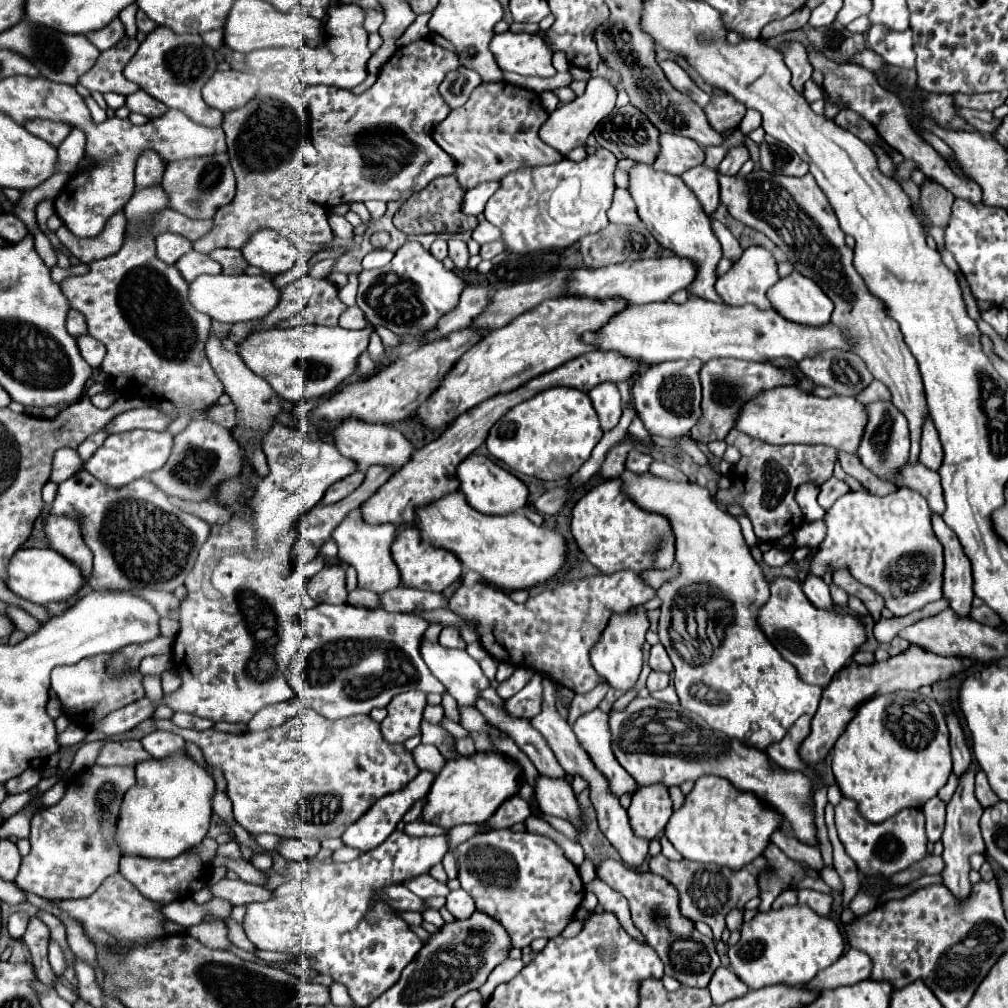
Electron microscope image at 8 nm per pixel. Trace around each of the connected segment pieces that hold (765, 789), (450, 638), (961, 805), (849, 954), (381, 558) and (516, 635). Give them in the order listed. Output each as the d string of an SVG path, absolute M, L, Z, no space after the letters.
M638 697L626 711L610 711L610 731L616 759L638 785L664 783L666 787L678 787L684 781L696 781L704 775L724 777L742 791L752 791L782 811L798 841L820 847L812 781L800 771L786 771L772 765L764 751L722 735L722 731L708 727L700 715L686 711L682 705L670 705L654 697Z
M444 627L442 633L440 633L440 645L442 647L448 647L448 649L464 649L466 643L462 641L460 633L452 627Z
M968 769L964 773L964 777L960 777L958 787L946 807L946 829L942 833L942 843L944 843L944 853L942 859L946 863L942 877L944 877L944 885L956 895L956 897L968 897L970 893L970 881L968 881L968 871L970 871L970 863L968 857L972 853L982 853L984 851L984 841L980 837L980 821L982 815L982 805L978 803L976 795L974 795L974 769Z
M850 947L832 967L820 971L820 975L812 979L812 983L806 983L802 987L808 987L810 991L824 991L840 985L854 985L858 981L868 979L870 967L870 957L864 951Z
M354 509L336 527L332 537L334 537L336 545L338 545L338 557L358 571L358 587L364 587L364 589L370 589L370 591L382 595L384 591L390 591L390 589L396 589L396 587L402 585L400 571L398 571L398 567L396 567L396 563L392 559L392 553L390 553L394 533L396 533L396 527L390 525L390 523L384 523L384 525L368 525L368 523L364 523L358 509Z
M618 571L612 575L596 575L596 577L586 577L586 579L564 583L556 589L548 589L548 591L542 591L542 593L530 597L522 605L514 603L504 591L500 591L484 581L476 583L472 587L462 585L452 595L450 609L462 617L478 621L480 641L482 641L484 649L498 661L508 661L508 663L516 663L516 665L542 669L552 677L552 681L556 681L564 687L570 687L574 693L588 693L598 683L604 681L600 675L596 675L594 667L590 665L588 651L598 641L610 615L626 613L630 607L634 607L638 603L646 603L654 597L656 597L656 591L652 587L648 587L634 571Z

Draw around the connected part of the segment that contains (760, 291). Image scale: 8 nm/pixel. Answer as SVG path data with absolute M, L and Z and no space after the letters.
M752 245L748 247L742 257L730 267L728 273L720 275L718 281L716 281L716 291L720 293L720 297L724 299L724 303L728 305L746 305L746 303L752 303L760 309L770 309L770 301L766 297L766 291L776 285L780 281L780 275L778 275L778 263L772 255L770 249L766 247L760 247L760 245Z

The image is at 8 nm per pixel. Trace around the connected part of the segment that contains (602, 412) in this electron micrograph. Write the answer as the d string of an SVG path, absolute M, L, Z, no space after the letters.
M606 381L606 383L596 385L592 391L588 391L588 395L594 403L594 409L596 409L598 417L600 417L602 429L604 431L612 429L622 415L622 403L620 403L618 387L614 383Z

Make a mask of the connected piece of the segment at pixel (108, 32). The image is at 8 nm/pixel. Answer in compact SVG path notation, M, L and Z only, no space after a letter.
M114 19L108 27L100 29L100 31L92 31L88 33L86 37L100 49L100 51L106 51L106 49L112 49L116 43L120 43L120 39L124 39L126 31L124 31L124 25L120 19Z

